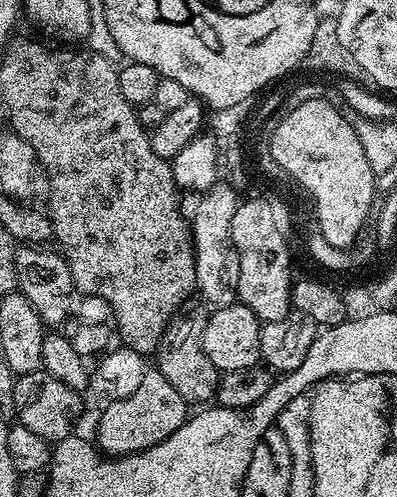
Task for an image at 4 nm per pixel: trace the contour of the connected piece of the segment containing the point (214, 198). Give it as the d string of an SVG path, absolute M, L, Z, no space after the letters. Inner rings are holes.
M218 182L196 197L197 205L191 212L193 253L195 254L197 292L213 308L222 308L237 300L234 277L231 275L231 218L239 203L238 189Z

